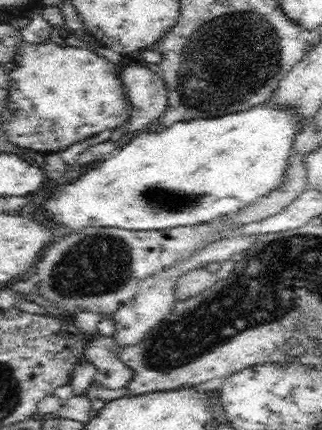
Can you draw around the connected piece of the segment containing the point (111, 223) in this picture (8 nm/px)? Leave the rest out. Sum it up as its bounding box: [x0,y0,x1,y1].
[40,104,301,231]

